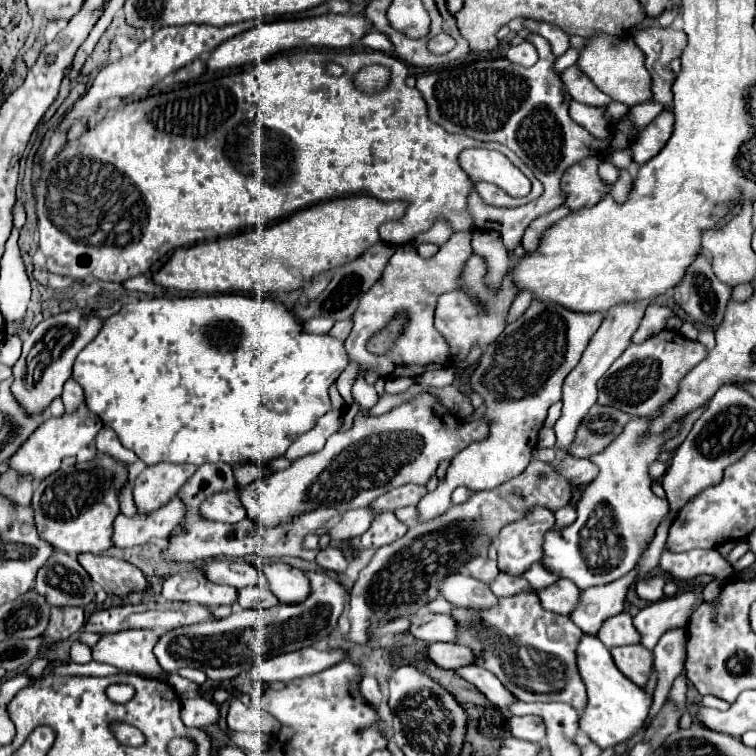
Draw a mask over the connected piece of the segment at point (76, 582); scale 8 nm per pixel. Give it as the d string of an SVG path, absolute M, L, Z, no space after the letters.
M54 552L48 564L36 572L34 590L46 596L50 606L86 606L94 600L94 588L88 572L76 556Z

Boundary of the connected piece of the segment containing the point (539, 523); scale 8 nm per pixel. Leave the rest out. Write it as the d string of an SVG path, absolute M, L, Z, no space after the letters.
M530 508L522 520L504 526L498 536L498 570L522 576L542 558L544 534L552 526L554 514L548 508Z

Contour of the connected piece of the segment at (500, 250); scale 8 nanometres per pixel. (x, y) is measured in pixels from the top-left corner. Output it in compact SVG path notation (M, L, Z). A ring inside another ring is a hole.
M472 230L472 248L474 254L480 254L488 260L488 286L498 288L500 280L510 266L510 256L502 244L502 238L498 232L480 232Z

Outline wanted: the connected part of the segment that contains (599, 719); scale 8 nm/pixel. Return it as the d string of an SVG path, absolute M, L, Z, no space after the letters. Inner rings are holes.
M582 636L582 642L578 646L578 668L588 688L588 708L582 710L580 730L586 732L600 748L614 748L616 744L622 744L628 738L636 736L646 724L652 706L652 694L630 682L616 668L610 650L594 636Z

